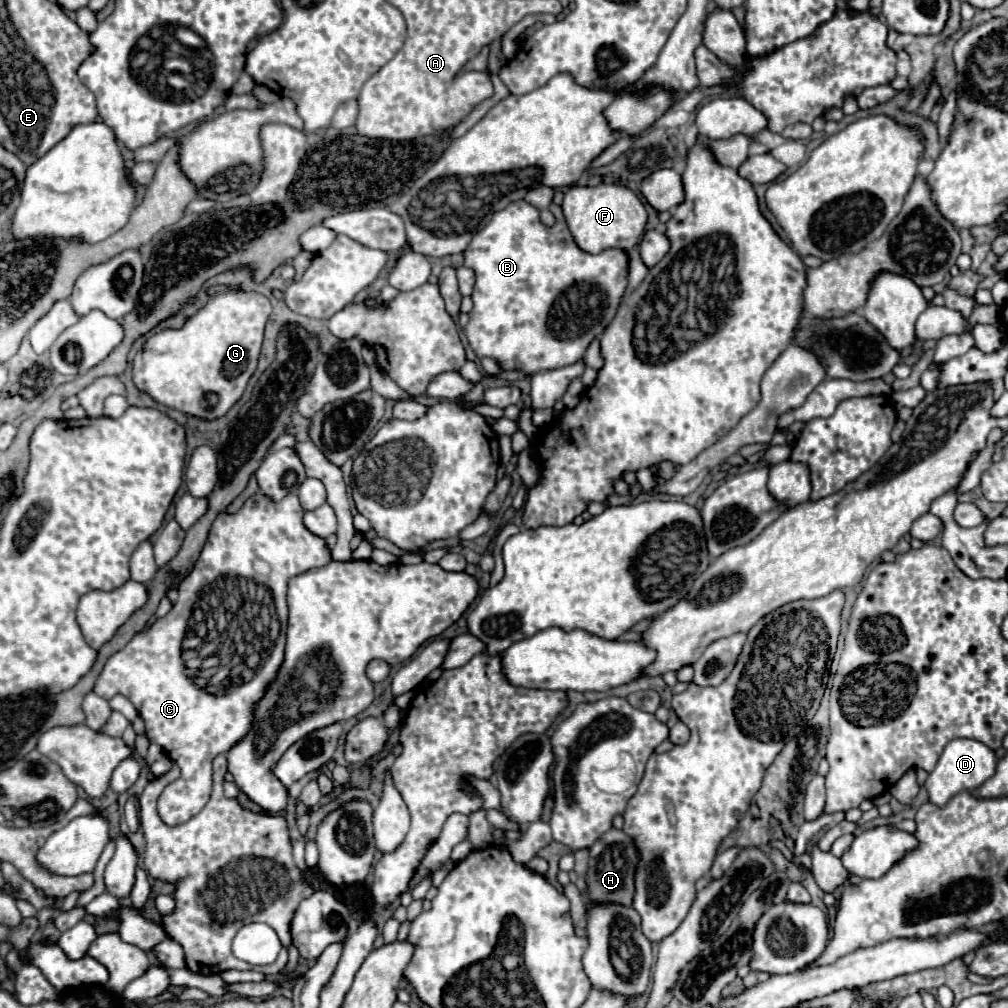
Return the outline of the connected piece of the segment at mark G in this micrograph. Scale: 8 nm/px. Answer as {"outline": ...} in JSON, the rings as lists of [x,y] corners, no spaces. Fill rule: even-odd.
{"outline":[[[213,288],[211,302],[195,316],[191,316],[181,330],[163,330],[147,340],[143,350],[133,360],[133,384],[149,394],[157,404],[175,408],[201,420],[215,420],[225,416],[241,398],[249,378],[257,368],[257,358],[263,342],[263,328],[271,314],[271,302],[255,292],[227,294],[225,288]]]}

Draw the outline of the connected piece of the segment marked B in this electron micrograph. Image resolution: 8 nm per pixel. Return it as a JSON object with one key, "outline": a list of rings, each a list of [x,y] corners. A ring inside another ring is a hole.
{"outline":[[[525,200],[511,202],[507,208],[493,214],[491,222],[473,236],[465,250],[465,266],[475,272],[477,282],[471,294],[473,310],[469,312],[469,324],[463,330],[479,358],[495,358],[505,370],[535,374],[579,362],[591,340],[601,336],[613,320],[627,288],[627,254],[619,248],[607,248],[597,256],[583,252],[575,244],[561,208],[551,204],[549,210],[555,216],[553,226],[545,226],[539,210]]]}

